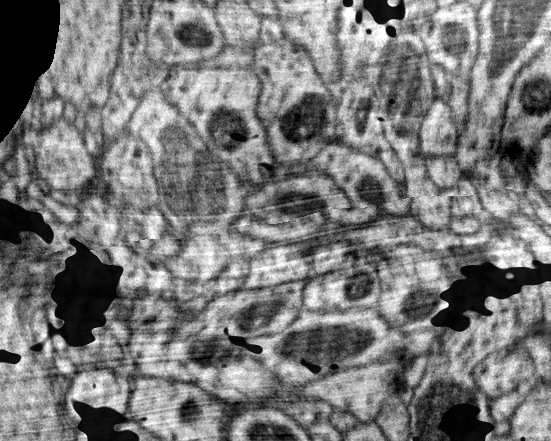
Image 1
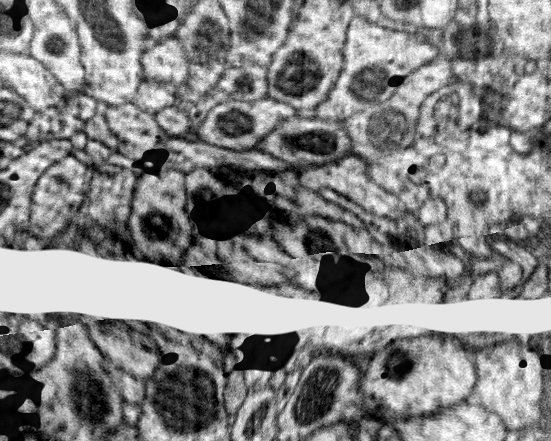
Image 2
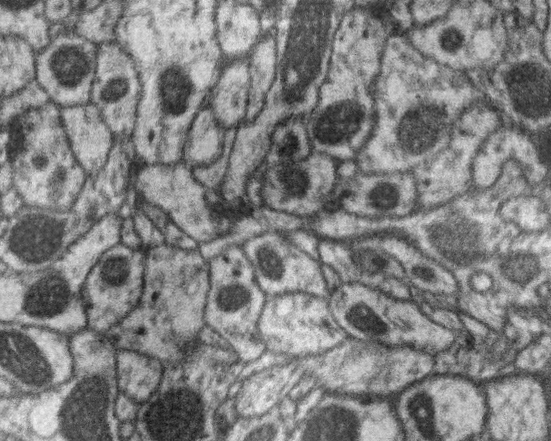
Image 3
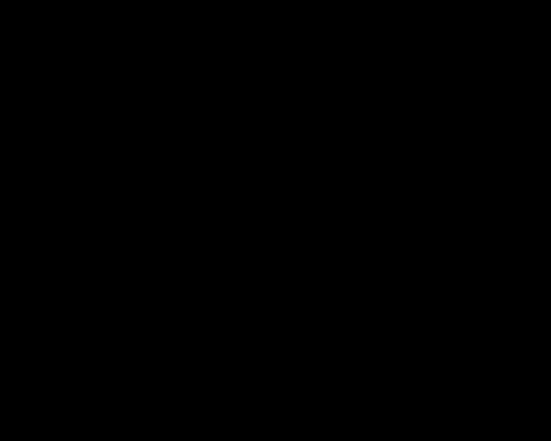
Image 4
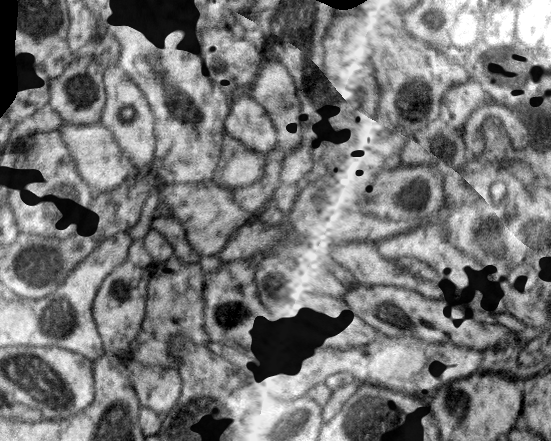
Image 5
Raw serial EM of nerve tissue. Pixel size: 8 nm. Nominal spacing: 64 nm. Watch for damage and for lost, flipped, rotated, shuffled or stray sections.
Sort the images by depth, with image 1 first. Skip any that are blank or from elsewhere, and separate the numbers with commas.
1, 2, 5, 3

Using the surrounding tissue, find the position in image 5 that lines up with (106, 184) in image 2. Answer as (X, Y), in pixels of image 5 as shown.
(169, 283)

